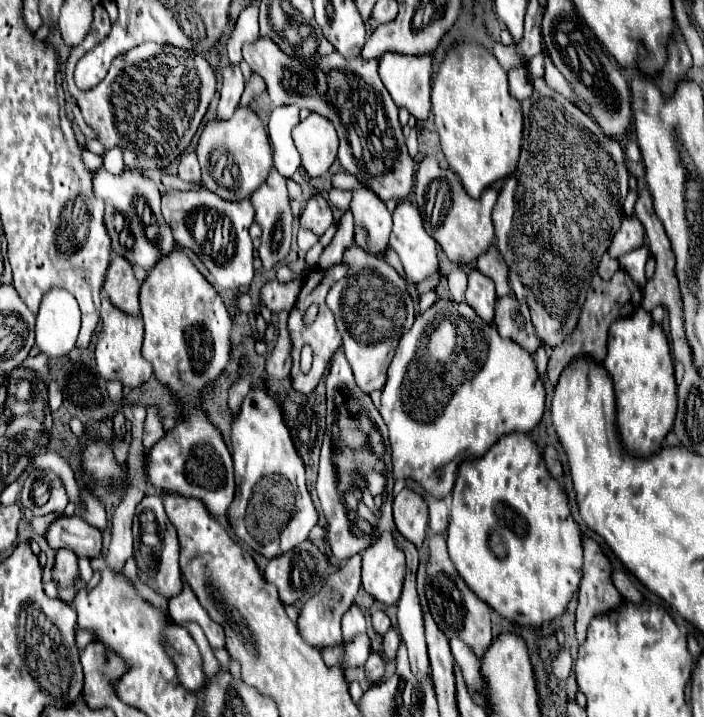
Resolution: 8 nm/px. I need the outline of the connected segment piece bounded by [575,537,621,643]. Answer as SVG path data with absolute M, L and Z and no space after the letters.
M583 537L583 579L579 587L579 605L577 605L577 639L579 643L585 641L585 631L593 615L605 613L621 605L621 595L611 581L611 565L603 555L601 547Z

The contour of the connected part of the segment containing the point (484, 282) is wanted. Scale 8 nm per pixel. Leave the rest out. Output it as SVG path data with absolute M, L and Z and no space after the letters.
M469 269L465 303L471 305L471 307L475 309L475 313L477 313L483 321L487 321L487 323L493 321L495 303L497 303L495 285L491 283L489 277L485 277L483 273L479 273L477 269Z

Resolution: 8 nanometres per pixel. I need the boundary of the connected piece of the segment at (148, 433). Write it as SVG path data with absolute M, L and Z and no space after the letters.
M153 407L147 409L147 419L145 419L145 429L143 429L143 447L145 453L149 453L149 449L163 437L165 429L161 425L161 419L157 415L157 411Z

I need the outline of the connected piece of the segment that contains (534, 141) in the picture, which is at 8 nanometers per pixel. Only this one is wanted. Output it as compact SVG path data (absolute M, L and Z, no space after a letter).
M535 79L533 95L527 97L523 107L523 149L519 165L499 193L493 207L493 225L497 249L509 267L509 285L531 313L531 321L541 343L557 347L577 325L585 289L597 271L597 263L605 253L605 243L611 243L611 229L619 227L623 219L621 201L627 195L629 171L621 145L599 129L599 125L573 105L563 95L547 87L545 79Z

